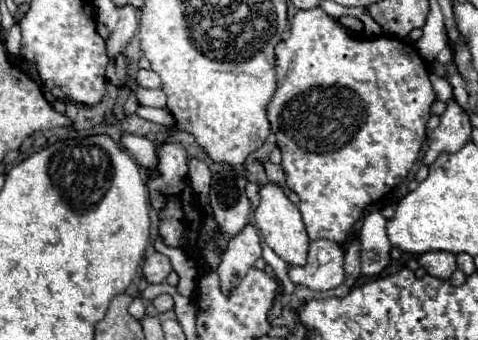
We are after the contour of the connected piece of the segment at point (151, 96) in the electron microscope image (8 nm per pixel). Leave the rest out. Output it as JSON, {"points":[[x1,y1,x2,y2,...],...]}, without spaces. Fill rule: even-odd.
{"points":[[136,88,136,98,142,106,154,106,154,108,164,108,166,106,166,94,162,90]]}

